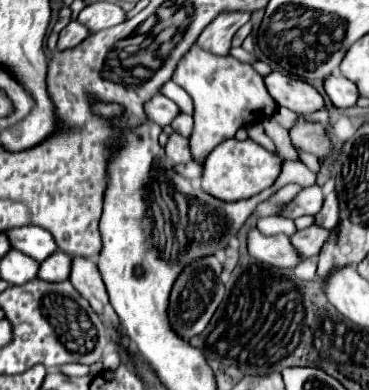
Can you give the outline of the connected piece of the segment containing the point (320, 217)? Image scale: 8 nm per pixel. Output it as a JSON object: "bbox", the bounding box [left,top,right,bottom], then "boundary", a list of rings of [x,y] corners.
{"bbox":[314,193,338,229],"boundary":[[[336,193],[326,195],[322,209],[314,215],[314,225],[320,225],[324,229],[334,229],[338,225],[338,199],[336,199]]]}

